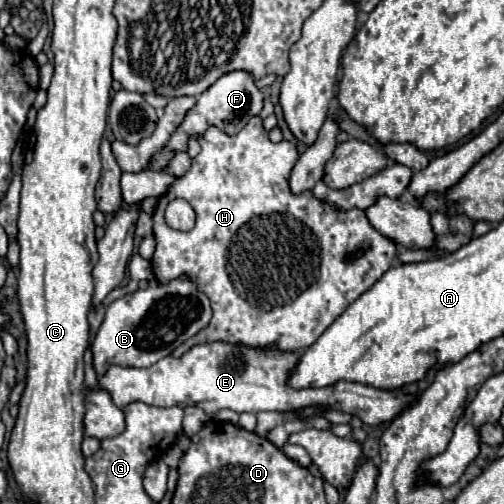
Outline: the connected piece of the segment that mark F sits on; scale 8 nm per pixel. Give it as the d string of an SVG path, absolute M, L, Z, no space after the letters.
M246 71L224 73L214 85L210 85L210 89L206 89L206 91L198 97L196 105L186 113L184 121L182 121L182 123L176 127L176 131L170 135L168 143L166 143L162 149L158 149L158 151L150 157L146 169L148 169L148 171L166 171L166 167L168 167L168 163L170 163L170 157L174 157L174 153L188 151L188 141L190 141L190 137L200 139L202 133L206 133L208 127L218 127L218 129L220 129L222 133L226 133L226 135L236 135L238 131L242 131L242 129L248 125L250 117L260 115L262 107L264 107L264 93L262 93L262 89L256 87L256 79L250 77L250 73L246 73Z

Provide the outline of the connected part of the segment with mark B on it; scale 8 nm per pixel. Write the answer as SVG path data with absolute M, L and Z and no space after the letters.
M182 275L166 285L152 279L146 289L136 289L106 307L104 321L92 343L94 369L102 375L110 365L150 367L162 357L172 355L176 347L206 329L210 317L210 299L198 289L198 285L194 285L194 281L190 281L190 277Z

